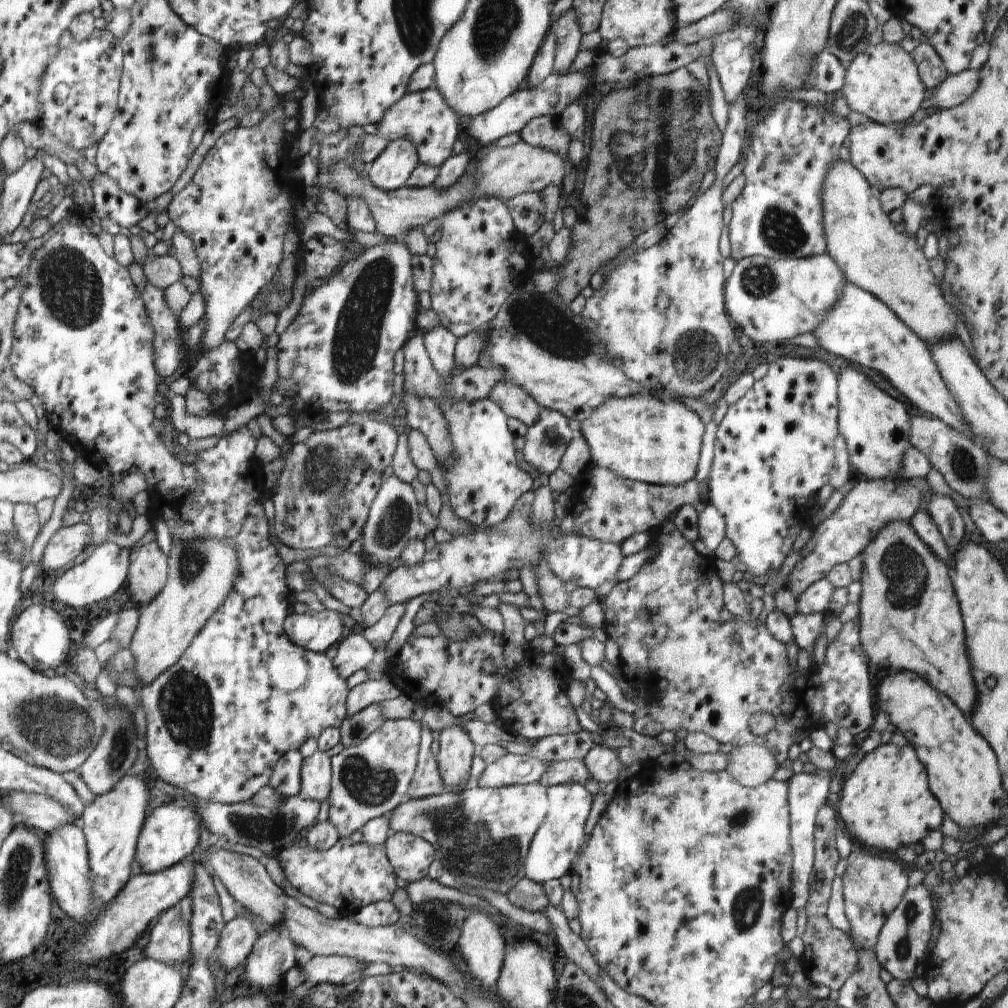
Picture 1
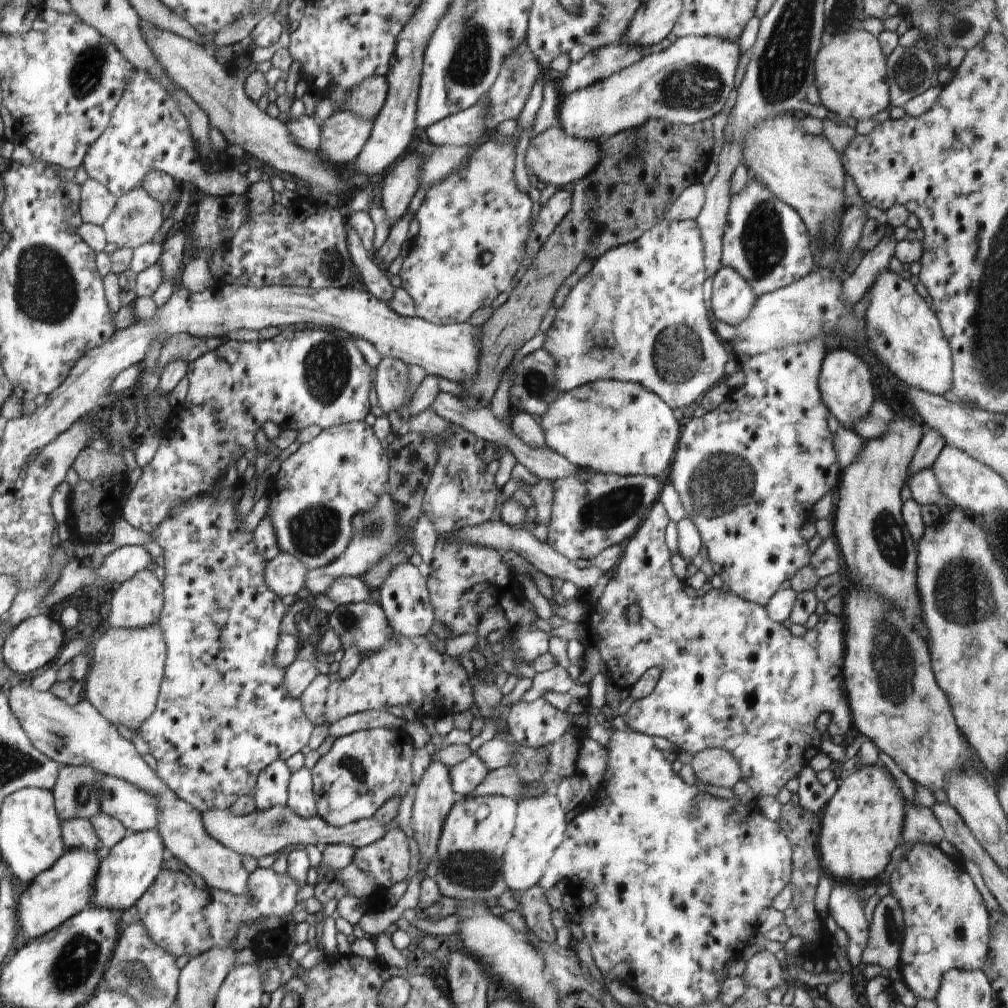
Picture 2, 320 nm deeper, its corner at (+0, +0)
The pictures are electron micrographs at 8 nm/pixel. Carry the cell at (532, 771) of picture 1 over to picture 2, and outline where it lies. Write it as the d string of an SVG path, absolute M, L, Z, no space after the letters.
M471 754L464 761L448 767L451 776L451 785L456 796L459 798L471 794L472 790L476 788L486 778L490 772L479 756Z

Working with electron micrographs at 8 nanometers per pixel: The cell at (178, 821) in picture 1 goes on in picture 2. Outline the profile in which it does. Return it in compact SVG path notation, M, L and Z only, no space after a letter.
M127 829L125 837L113 846L108 856L100 862L92 904L122 912L136 905L163 870L164 849L166 846L158 830L134 832Z

